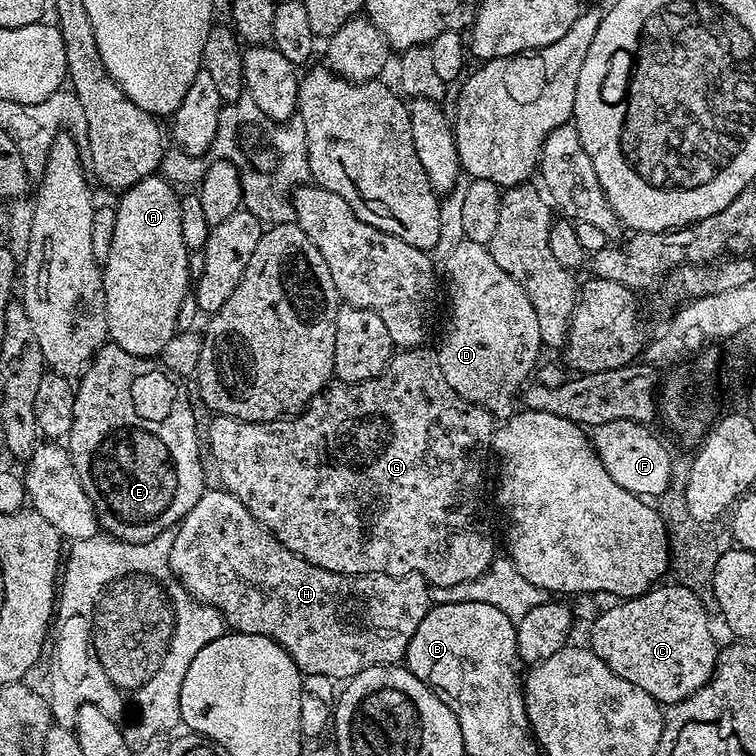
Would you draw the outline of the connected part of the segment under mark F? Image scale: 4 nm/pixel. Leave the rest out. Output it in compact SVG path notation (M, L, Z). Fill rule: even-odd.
M615 420L597 424L591 429L592 449L598 454L606 474L622 486L641 498L659 498L663 492L673 487L672 456L668 448L651 432L648 424L639 424L629 420Z

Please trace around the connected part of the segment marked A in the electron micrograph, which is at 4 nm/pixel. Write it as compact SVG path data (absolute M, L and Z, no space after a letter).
M163 175L148 176L145 180L139 180L133 188L128 188L119 197L120 204L115 205L116 221L114 222L114 246L110 250L107 260L103 261L102 271L104 273L104 297L106 298L106 318L108 319L108 340L116 344L122 350L126 350L126 354L134 354L135 356L147 356L156 358L161 355L166 346L166 342L170 342L172 336L177 335L178 327L176 323L180 320L180 307L184 304L184 299L190 296L190 280L188 284L188 256L190 250L186 246L186 242L182 238L182 218L180 217L180 196L177 189L171 183L167 184L163 180Z

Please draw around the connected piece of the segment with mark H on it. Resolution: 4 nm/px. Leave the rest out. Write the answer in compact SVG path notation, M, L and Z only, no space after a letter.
M216 486L213 492L212 489L205 490L198 498L198 502L194 502L191 510L176 525L170 548L170 566L180 585L190 595L195 596L201 604L213 604L224 616L225 625L231 631L258 634L259 636L270 638L274 642L281 644L288 651L292 661L300 667L304 676L322 674L330 677L334 682L347 682L362 670L366 670L375 664L400 664L408 655L410 638L414 638L414 634L418 630L418 622L422 622L422 618L426 618L430 607L430 601L428 601L430 585L420 573L412 572L408 576L386 576L383 574L347 576L346 574L331 572L322 566L314 566L306 558L294 554L278 538L274 538L274 534L266 526L262 526L257 522L254 514L250 514L250 510L246 510L246 506L242 506L242 502L238 502L238 498L234 498L234 494L225 492L223 487L220 486Z

